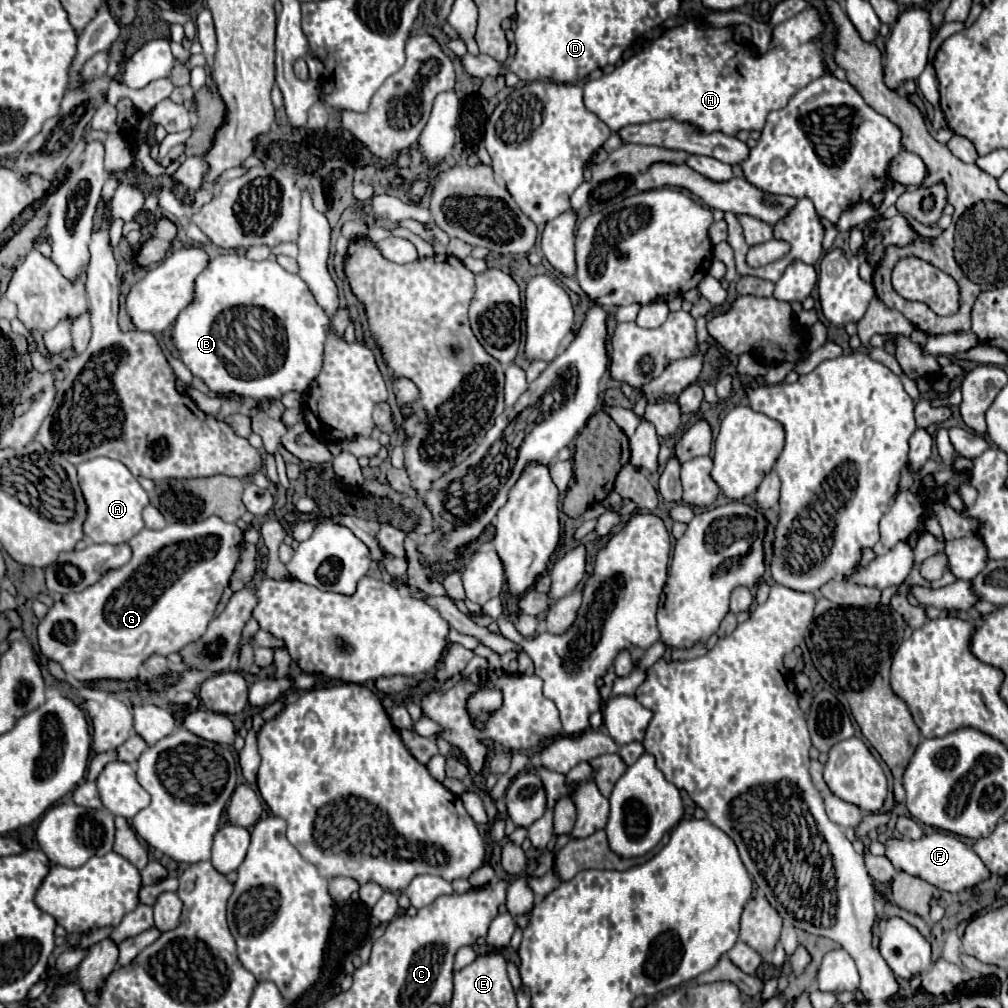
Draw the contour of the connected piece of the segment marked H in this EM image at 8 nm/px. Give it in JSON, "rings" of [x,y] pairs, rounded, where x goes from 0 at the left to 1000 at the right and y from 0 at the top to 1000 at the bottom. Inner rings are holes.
{"rings":[[[802,5],[798,11],[794,11],[786,19],[782,19],[782,21],[778,21],[778,23],[774,23],[774,25],[768,27],[764,47],[762,47],[762,51],[758,55],[754,55],[754,53],[746,53],[746,49],[742,45],[738,47],[738,43],[732,43],[728,39],[728,27],[726,25],[724,27],[714,27],[714,29],[712,27],[704,27],[704,25],[698,23],[698,15],[685,13],[685,15],[679,17],[679,21],[673,27],[661,29],[651,39],[643,39],[631,55],[627,55],[623,61],[619,61],[615,66],[611,66],[607,72],[597,74],[591,80],[583,80],[579,84],[579,104],[581,104],[583,110],[591,112],[607,130],[613,130],[615,126],[621,126],[621,124],[627,124],[627,122],[645,122],[645,120],[657,120],[657,118],[663,118],[663,116],[667,116],[667,118],[671,118],[675,122],[685,122],[685,124],[692,126],[696,132],[716,130],[718,134],[726,134],[728,136],[734,130],[754,130],[754,128],[758,128],[758,120],[760,120],[760,116],[762,116],[762,112],[766,108],[776,108],[792,92],[792,88],[798,88],[798,84],[802,84],[804,80],[808,80],[808,78],[812,78],[812,76],[817,74],[817,51],[815,51],[815,41],[812,39],[812,35],[815,31],[817,31],[817,21],[813,17],[813,11],[810,7],[806,7],[806,5]]]}

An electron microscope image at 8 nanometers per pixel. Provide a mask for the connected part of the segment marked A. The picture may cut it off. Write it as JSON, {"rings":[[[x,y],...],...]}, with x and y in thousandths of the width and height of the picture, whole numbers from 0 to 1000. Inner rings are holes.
{"rings":[[[95,453],[95,455],[83,457],[77,461],[77,477],[79,477],[79,485],[85,495],[85,503],[87,503],[85,515],[81,521],[87,537],[91,537],[91,539],[123,539],[143,525],[141,507],[149,501],[147,489],[141,485],[141,481],[135,477],[135,473],[127,467],[125,461],[121,461],[119,457],[109,455],[109,453]]]}

